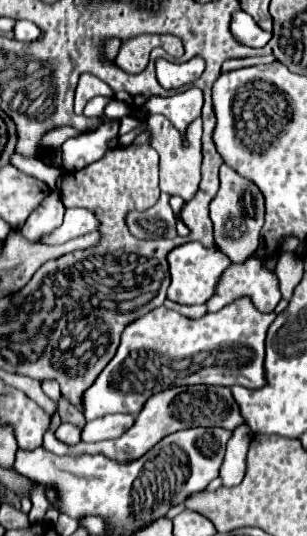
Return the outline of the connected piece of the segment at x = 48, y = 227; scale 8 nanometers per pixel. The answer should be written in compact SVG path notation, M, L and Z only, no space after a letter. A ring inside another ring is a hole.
M51 191L43 199L43 203L33 211L33 215L27 219L21 233L31 241L39 241L43 235L51 233L63 223L63 215L65 215L65 207L59 199L59 191Z

